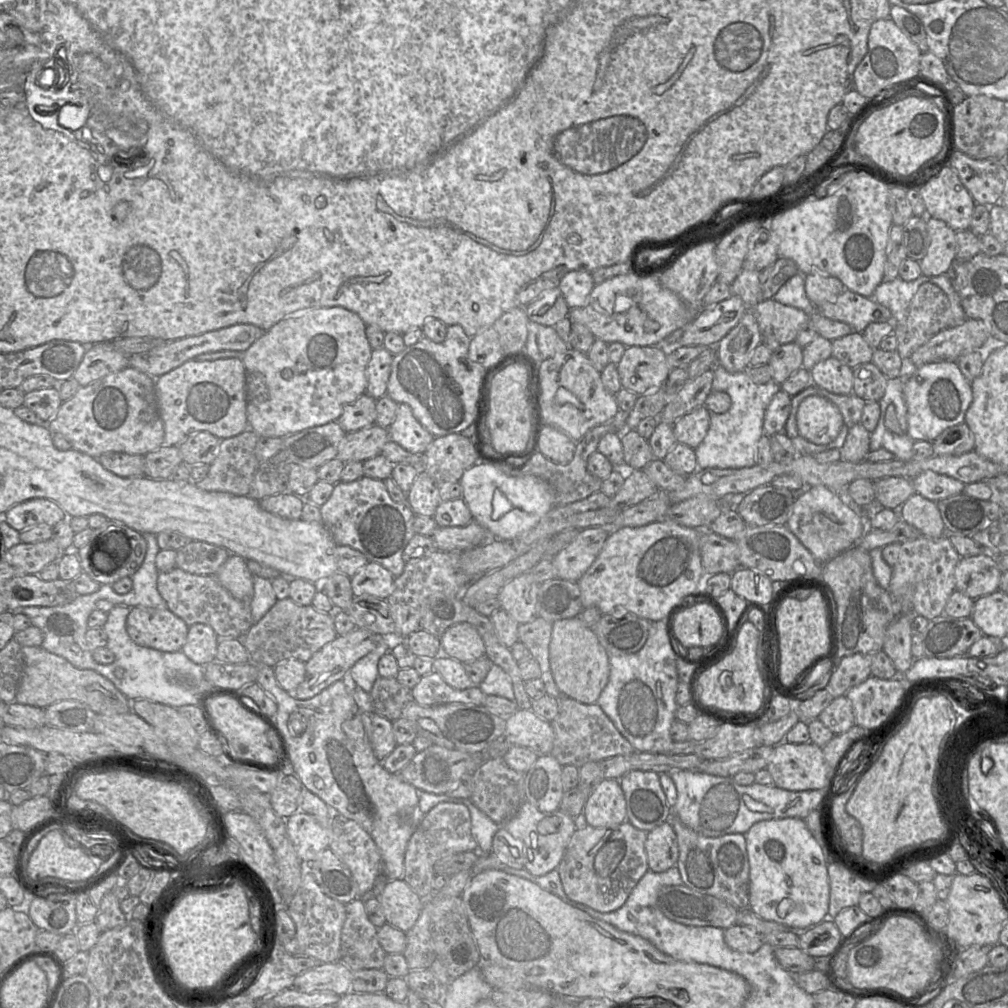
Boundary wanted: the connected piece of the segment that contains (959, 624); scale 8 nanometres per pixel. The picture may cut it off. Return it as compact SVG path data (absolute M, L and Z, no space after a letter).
M943 613L930 620L922 633L925 657L965 656L982 635L971 617L954 618Z

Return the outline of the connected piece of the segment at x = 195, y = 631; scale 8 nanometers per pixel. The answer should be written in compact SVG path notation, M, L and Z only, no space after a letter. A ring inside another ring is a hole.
M196 623L188 629L182 652L194 663L207 665L216 660L219 640L220 638L211 626Z

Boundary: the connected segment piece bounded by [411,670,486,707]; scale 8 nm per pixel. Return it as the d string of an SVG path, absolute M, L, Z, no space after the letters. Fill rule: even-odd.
M435 670L421 676L419 683L411 691L414 701L426 707L448 703L483 705L486 696L477 685L464 690L451 687Z

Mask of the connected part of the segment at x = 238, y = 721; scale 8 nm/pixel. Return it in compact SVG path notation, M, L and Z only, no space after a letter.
M209 696L205 700L205 707L217 730L227 740L234 758L250 762L274 761L275 752L269 744L266 725L258 717L249 713L237 700L228 696Z

